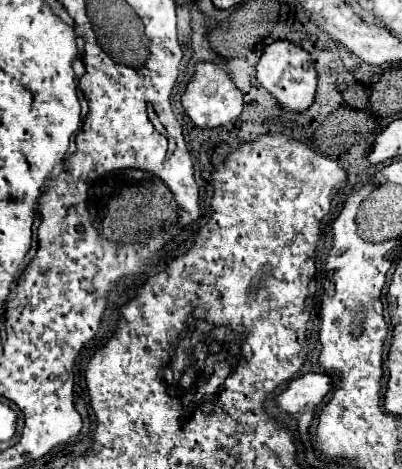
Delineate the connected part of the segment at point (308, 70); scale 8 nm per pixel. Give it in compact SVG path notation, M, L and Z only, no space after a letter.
M278 40L266 46L264 54L256 64L256 78L272 94L272 98L276 100L282 112L304 112L314 100L316 70L310 62L310 56L300 46L294 46L292 42Z

